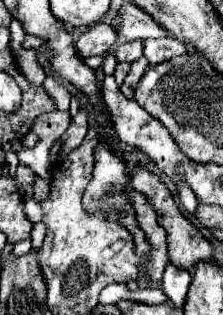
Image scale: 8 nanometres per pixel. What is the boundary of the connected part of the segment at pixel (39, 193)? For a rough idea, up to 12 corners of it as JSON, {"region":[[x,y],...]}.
{"region":[[35,175],[33,197],[44,201],[50,194],[50,182]]}

